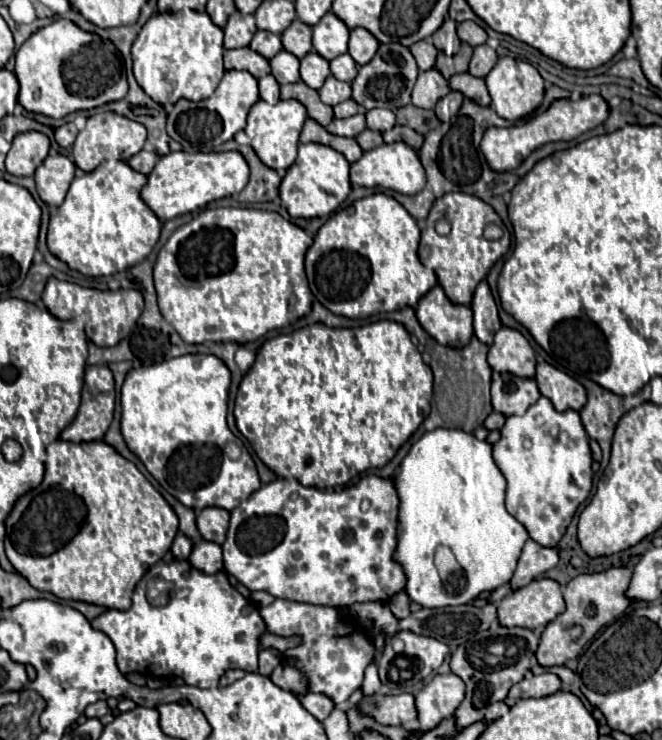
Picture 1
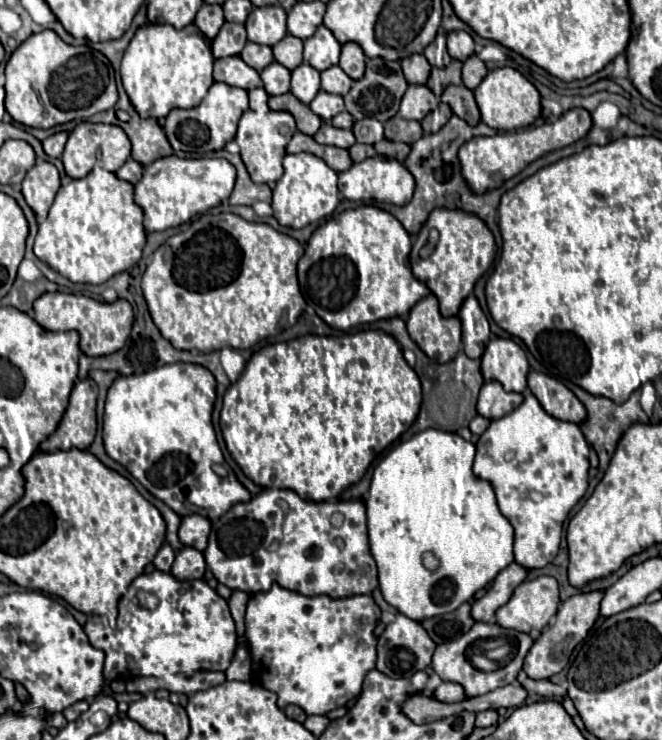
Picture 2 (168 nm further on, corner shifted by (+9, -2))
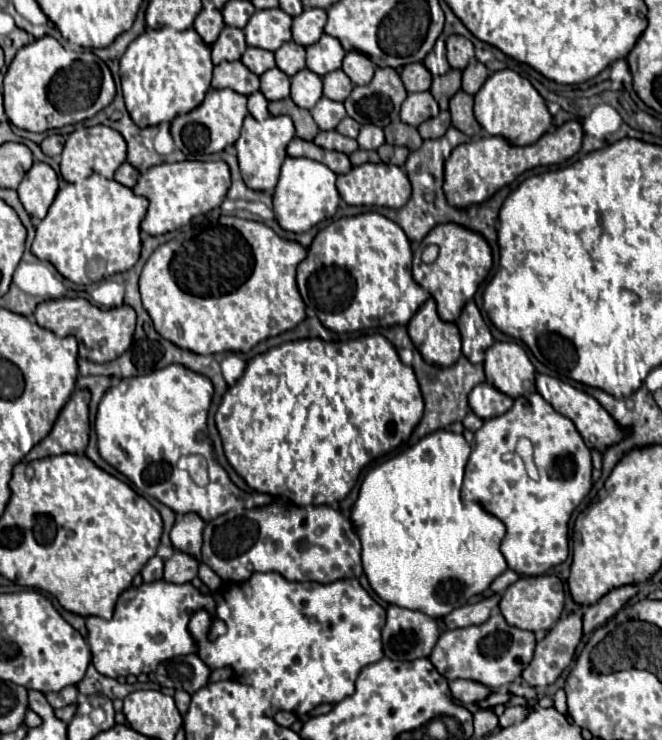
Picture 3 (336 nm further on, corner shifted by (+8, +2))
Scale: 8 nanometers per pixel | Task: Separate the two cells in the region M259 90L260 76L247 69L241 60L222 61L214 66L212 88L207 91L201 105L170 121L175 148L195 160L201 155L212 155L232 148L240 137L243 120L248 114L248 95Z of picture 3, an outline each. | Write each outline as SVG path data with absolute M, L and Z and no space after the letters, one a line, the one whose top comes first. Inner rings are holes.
M241 60L222 61L212 71L212 88L233 89L248 96L260 90L260 76L247 69Z
M210 88L201 105L189 113L177 115L170 121L175 148L195 160L201 155L212 155L232 148L240 137L243 120L247 114L248 96L241 95L233 89Z

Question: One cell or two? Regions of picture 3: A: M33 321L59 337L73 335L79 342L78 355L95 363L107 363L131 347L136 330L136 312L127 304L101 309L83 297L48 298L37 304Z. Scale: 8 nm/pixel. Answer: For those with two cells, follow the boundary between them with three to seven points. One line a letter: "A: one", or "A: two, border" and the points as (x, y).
A: one

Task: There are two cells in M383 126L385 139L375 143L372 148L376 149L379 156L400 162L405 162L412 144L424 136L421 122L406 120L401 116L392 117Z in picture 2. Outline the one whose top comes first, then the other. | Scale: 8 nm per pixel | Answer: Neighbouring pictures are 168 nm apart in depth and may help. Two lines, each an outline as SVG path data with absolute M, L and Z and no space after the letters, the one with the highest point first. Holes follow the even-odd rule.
M401 116L392 117L383 126L385 139L406 143L408 146L424 136L421 122L406 120Z
M382 139L379 143L375 143L372 148L376 149L379 156L397 159L400 162L405 162L411 150L411 146L408 144L390 141L389 139Z

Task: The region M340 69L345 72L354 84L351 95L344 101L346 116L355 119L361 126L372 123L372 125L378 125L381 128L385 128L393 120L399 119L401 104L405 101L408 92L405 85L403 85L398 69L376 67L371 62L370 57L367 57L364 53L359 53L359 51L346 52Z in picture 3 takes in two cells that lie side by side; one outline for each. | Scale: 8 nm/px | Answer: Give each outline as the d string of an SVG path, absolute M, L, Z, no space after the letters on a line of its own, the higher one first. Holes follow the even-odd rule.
M348 51L343 58L340 69L351 79L354 86L367 85L367 83L371 82L371 78L373 78L376 65L364 53Z
M376 67L371 82L367 83L367 85L353 86L351 95L345 99L346 116L355 119L361 126L372 123L372 125L385 128L393 120L399 119L398 115L401 110L401 104L403 104L407 95L407 89L403 85L398 69L393 69L393 67Z

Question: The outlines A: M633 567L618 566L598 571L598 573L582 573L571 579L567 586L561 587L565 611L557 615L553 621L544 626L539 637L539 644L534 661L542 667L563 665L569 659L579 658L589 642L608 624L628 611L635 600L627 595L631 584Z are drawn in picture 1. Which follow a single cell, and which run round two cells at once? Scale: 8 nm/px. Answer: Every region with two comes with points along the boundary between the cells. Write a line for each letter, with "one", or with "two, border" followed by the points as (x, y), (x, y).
A: one

